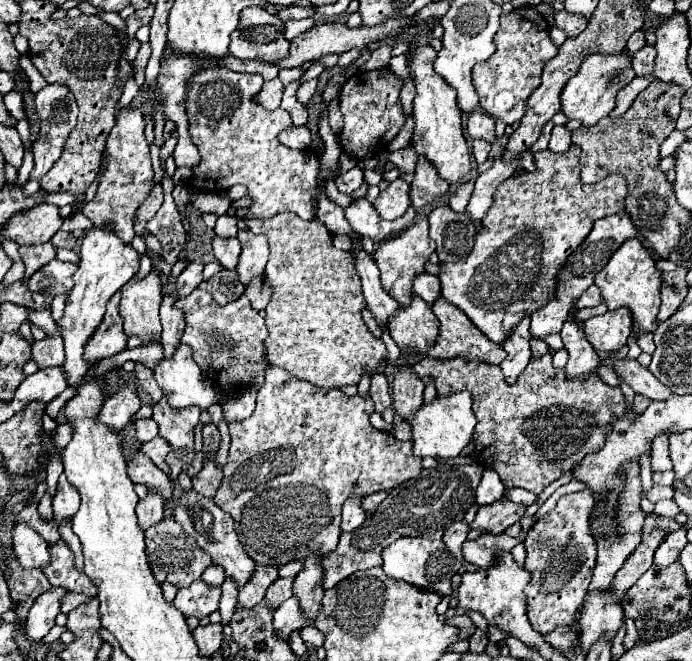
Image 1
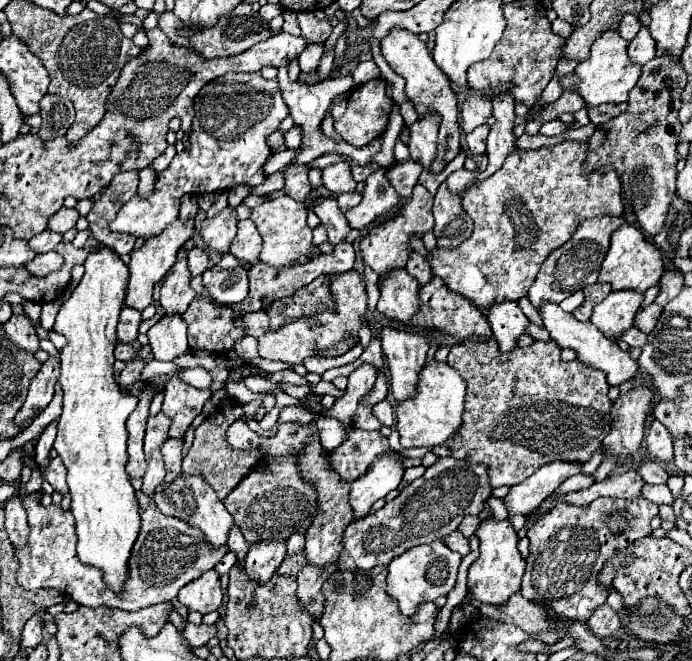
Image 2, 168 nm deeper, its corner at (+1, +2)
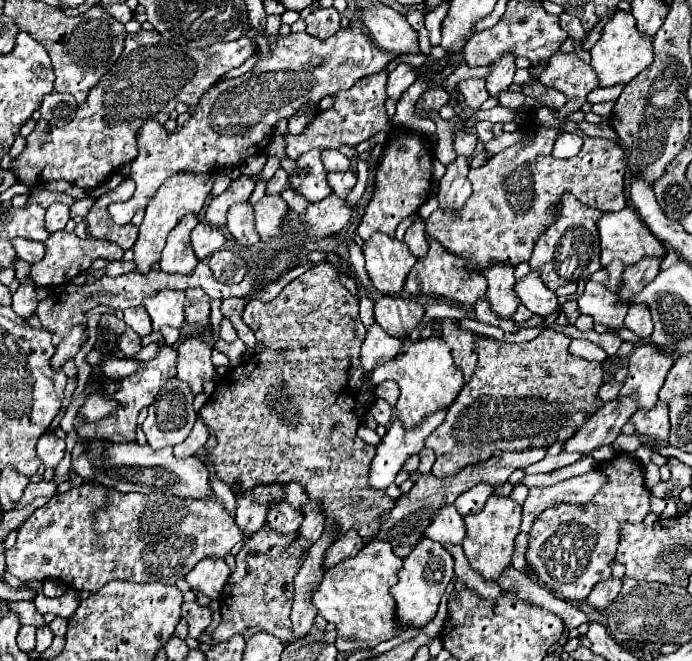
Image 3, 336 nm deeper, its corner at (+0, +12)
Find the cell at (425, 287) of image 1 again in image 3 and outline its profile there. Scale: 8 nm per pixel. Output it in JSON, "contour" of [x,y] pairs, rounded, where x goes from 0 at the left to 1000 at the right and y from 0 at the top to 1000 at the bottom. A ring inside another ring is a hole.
{"contour":[[[604,330],[595,336],[595,342],[587,348],[587,357],[584,357],[584,366],[590,369],[592,381],[601,387],[601,390],[613,390],[616,381],[618,381],[618,366],[616,366],[616,357],[613,357],[613,333]]]}

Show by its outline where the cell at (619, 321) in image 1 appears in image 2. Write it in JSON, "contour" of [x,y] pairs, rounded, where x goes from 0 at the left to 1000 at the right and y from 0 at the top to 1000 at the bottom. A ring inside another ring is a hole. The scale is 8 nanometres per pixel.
{"contour":[[[915,439],[883,442],[868,460],[860,463],[854,487],[880,511],[895,514],[903,499],[915,493],[915,481],[926,463],[929,445]]]}

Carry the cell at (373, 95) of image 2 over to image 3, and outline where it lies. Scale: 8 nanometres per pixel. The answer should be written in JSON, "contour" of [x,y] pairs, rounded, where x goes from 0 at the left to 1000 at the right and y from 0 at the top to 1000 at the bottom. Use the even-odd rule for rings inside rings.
{"contour":[[[546,109],[540,115],[529,115],[512,127],[512,133],[500,139],[488,139],[483,148],[483,160],[474,166],[465,166],[454,175],[454,182],[442,191],[442,197],[431,206],[410,203],[413,215],[413,236],[428,242],[436,230],[454,227],[454,224],[488,224],[491,218],[514,221],[517,215],[532,212],[543,200],[561,200],[564,197],[564,179],[555,163],[558,151],[558,109]]]}

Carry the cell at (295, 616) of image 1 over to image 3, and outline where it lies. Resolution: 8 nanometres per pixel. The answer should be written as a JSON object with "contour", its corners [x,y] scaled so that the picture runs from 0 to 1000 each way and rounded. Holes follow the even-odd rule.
{"contour":[[[500,805],[500,811],[491,811],[474,832],[471,832],[471,844],[468,844],[468,856],[471,862],[483,853],[488,853],[497,844],[514,841],[526,826],[526,814],[517,811],[517,805]]]}

